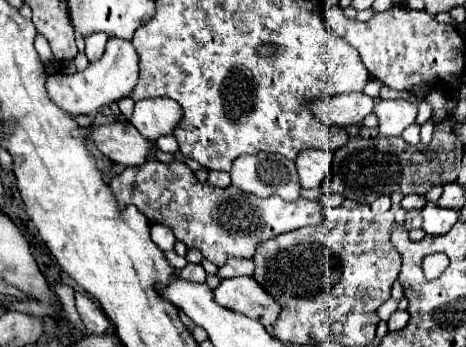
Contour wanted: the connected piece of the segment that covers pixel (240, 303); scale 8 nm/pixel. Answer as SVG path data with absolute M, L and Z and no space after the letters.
M253 277L221 279L219 287L213 291L213 299L229 311L259 321L269 331L281 313L279 303L267 295L267 291Z

